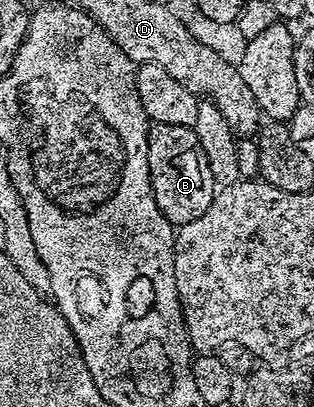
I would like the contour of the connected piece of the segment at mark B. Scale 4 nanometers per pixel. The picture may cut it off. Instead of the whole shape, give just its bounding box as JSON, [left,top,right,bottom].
[148,124,216,226]

